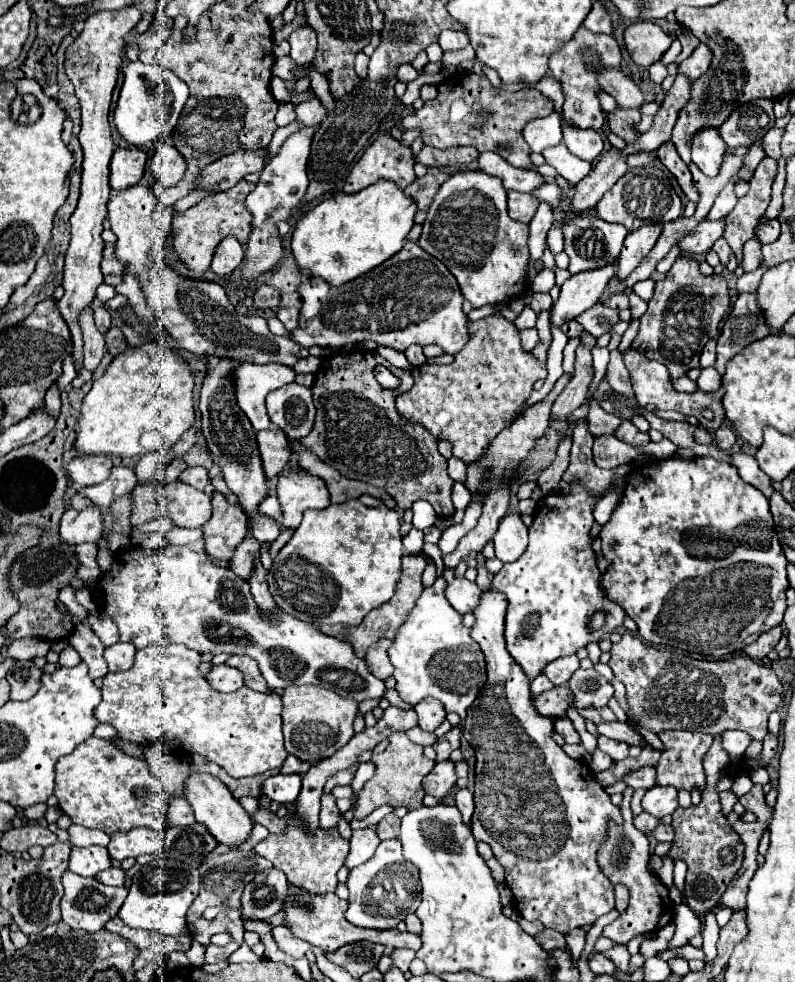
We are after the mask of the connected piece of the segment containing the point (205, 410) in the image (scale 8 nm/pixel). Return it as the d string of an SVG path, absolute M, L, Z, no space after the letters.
M221 358L213 370L209 370L203 390L201 390L201 430L207 440L207 448L211 452L213 462L221 466L223 478L231 492L239 498L239 506L245 510L251 522L251 534L259 542L273 542L279 536L279 526L273 518L263 516L259 512L259 504L267 498L269 494L269 480L265 476L265 470L261 466L261 456L257 452L257 438L251 422L243 414L243 410L235 402L233 394L233 384L229 372L233 370L233 362L227 358Z

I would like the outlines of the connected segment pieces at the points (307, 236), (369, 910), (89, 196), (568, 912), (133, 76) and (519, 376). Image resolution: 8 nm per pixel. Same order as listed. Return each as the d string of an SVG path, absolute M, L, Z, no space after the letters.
M381 180L373 186L367 186L361 192L355 194L337 194L333 198L323 200L317 204L311 212L307 212L299 222L293 232L291 248L295 262L301 270L309 270L309 276L319 276L323 278L329 286L341 286L357 276L373 270L393 254L397 254L403 248L403 242L413 226L413 216L415 216L415 202L413 198L407 198L403 190L399 190L393 182Z
M383 840L369 862L349 872L347 888L349 888L349 910L345 912L345 918L353 926L361 928L375 930L397 928L397 924L403 922L407 914L415 912L421 902L419 872L413 864L403 860L399 840Z
M125 6L121 10L99 10L89 14L89 18L85 20L85 28L83 32L77 36L77 40L67 48L67 60L65 60L65 72L69 76L69 80L75 86L75 94L79 98L81 104L81 132L79 132L79 142L85 154L83 160L83 182L81 182L81 198L77 204L77 210L71 216L71 244L69 250L65 254L65 276L63 276L63 286L65 286L65 296L59 300L59 310L65 318L65 322L69 324L71 336L81 336L81 328L77 324L77 314L79 310L83 310L89 302L93 302L95 298L95 290L97 286L103 282L103 274L99 270L101 266L101 252L103 252L103 220L107 218L107 202L111 196L111 188L109 188L109 162L113 156L113 140L111 140L111 126L109 126L109 104L111 104L111 94L113 88L117 84L119 78L119 68L121 68L121 58L125 54L125 36L137 26L137 22L141 20L141 10L137 6Z
M487 590L475 608L475 626L471 636L479 642L487 662L487 684L479 692L463 720L463 736L477 756L475 766L475 812L471 830L475 840L483 840L493 848L495 858L505 868L505 882L513 890L515 906L525 920L539 920L545 928L567 934L573 928L593 924L597 918L613 910L613 884L599 870L597 850L607 840L609 820L623 824L619 806L615 806L603 786L595 780L587 764L569 758L561 746L551 740L553 720L537 712L529 690L529 678L513 662L505 646L505 608L507 600L497 590Z
M141 60L129 62L123 68L123 74L123 86L117 108L113 112L113 122L125 144L131 148L147 148L159 138L171 138L179 114L189 98L187 84L179 80L171 70L161 66L149 66Z
M499 312L471 322L469 334L469 342L455 354L453 364L413 368L415 386L395 400L403 418L425 426L439 440L449 440L453 456L467 464L477 460L489 442L517 418L533 392L535 380L547 376L535 356L519 344L517 326Z

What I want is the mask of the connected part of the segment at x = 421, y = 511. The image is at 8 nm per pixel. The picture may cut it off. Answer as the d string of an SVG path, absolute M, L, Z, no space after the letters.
M417 500L411 510L413 510L413 526L419 528L419 530L425 530L425 528L433 526L435 520L437 520L437 514L435 514L433 506L425 500Z

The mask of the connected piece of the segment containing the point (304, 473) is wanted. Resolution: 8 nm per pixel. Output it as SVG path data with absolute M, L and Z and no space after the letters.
M291 466L277 480L277 498L283 508L283 526L287 528L299 526L307 508L325 508L331 504L323 478L305 468L299 472Z

